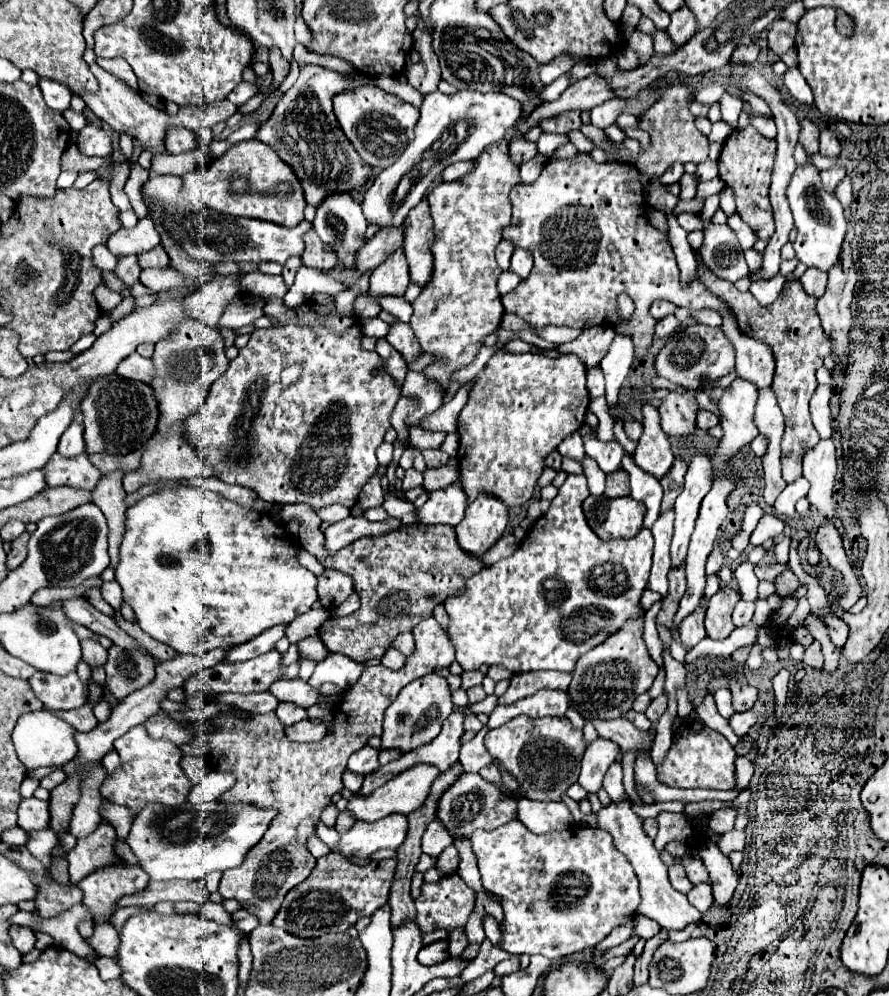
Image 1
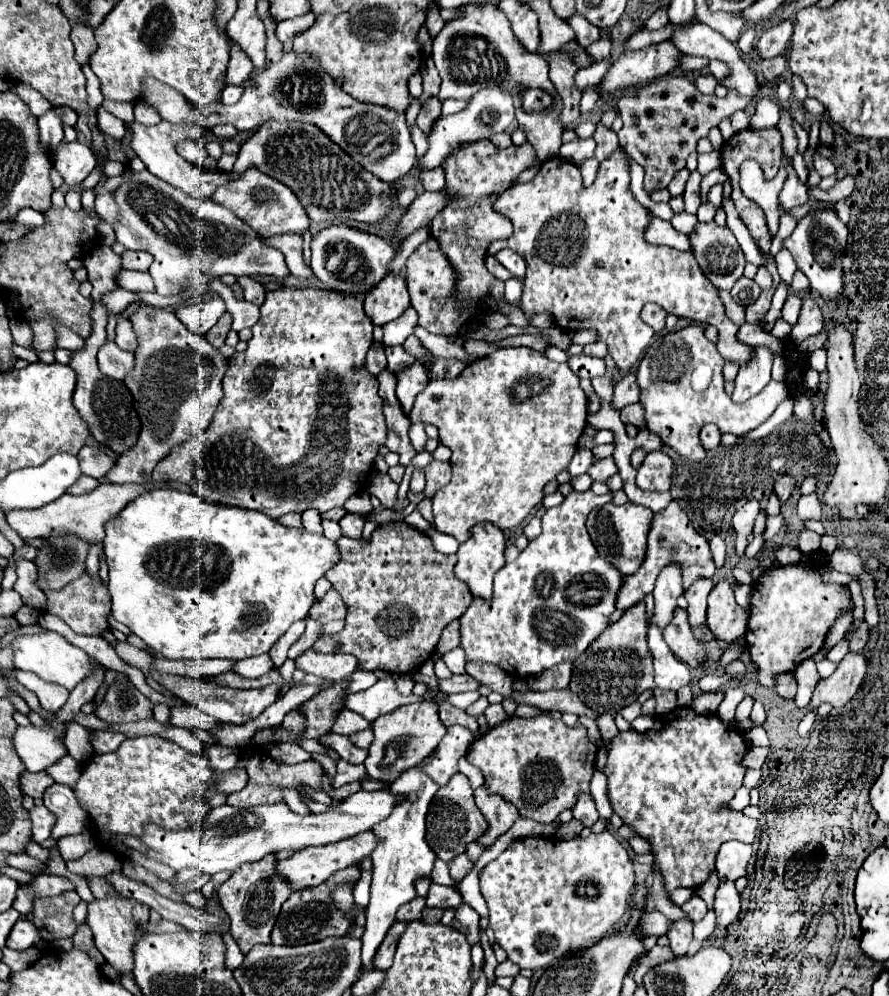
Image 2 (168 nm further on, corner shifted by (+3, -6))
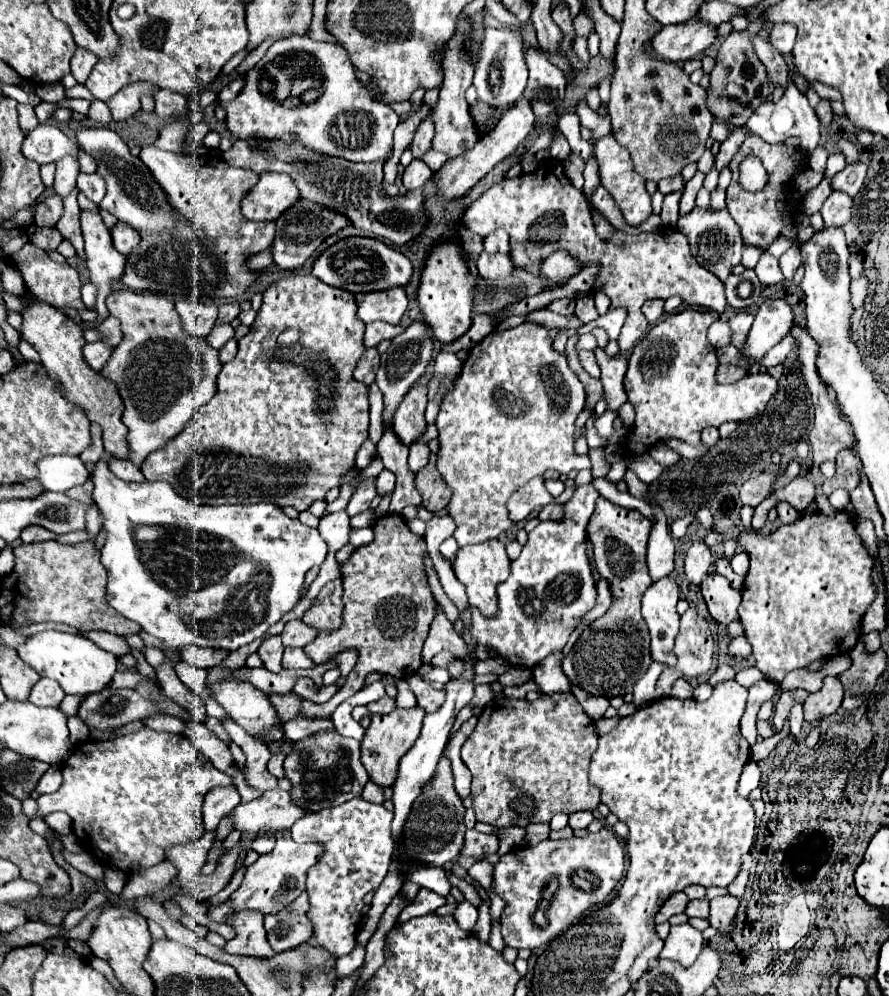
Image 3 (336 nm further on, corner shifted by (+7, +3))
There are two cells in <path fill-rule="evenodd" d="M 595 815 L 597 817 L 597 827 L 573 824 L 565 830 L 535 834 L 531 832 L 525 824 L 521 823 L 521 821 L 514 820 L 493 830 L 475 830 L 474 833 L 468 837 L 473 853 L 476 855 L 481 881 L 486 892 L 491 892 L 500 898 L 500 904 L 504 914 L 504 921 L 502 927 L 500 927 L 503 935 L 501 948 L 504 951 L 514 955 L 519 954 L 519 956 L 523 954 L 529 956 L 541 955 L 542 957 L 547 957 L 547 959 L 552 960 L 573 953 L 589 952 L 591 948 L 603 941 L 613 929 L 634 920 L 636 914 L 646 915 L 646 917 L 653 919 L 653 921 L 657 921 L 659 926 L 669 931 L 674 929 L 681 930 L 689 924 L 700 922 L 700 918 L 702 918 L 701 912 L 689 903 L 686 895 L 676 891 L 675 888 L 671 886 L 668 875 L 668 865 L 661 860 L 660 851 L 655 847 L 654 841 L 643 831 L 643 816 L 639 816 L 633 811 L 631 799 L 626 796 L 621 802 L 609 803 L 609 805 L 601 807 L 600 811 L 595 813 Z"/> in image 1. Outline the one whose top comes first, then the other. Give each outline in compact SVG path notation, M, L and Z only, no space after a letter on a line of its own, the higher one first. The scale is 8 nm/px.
M626 796L621 802L609 803L609 805L601 807L595 815L597 827L611 834L615 848L629 860L636 877L639 878L640 905L636 914L646 915L669 931L681 930L689 924L699 923L702 918L701 912L689 903L686 895L671 886L668 865L661 860L660 851L655 847L654 841L643 831L643 816L639 816L633 811L631 799Z
M514 820L493 830L475 830L468 839L470 840L473 853L476 855L481 881L486 892L491 892L500 898L504 914L504 921L502 927L500 927L503 935L501 948L508 953L519 954L519 956L523 954L529 956L541 955L542 957L547 957L547 959L555 960L555 958L573 953L589 952L591 948L603 941L613 929L629 923L629 921L634 920L634 917L636 917L636 911L640 905L639 878L636 877L636 873L629 860L615 848L611 834L600 829L600 827L573 824L565 830L535 834L521 821Z

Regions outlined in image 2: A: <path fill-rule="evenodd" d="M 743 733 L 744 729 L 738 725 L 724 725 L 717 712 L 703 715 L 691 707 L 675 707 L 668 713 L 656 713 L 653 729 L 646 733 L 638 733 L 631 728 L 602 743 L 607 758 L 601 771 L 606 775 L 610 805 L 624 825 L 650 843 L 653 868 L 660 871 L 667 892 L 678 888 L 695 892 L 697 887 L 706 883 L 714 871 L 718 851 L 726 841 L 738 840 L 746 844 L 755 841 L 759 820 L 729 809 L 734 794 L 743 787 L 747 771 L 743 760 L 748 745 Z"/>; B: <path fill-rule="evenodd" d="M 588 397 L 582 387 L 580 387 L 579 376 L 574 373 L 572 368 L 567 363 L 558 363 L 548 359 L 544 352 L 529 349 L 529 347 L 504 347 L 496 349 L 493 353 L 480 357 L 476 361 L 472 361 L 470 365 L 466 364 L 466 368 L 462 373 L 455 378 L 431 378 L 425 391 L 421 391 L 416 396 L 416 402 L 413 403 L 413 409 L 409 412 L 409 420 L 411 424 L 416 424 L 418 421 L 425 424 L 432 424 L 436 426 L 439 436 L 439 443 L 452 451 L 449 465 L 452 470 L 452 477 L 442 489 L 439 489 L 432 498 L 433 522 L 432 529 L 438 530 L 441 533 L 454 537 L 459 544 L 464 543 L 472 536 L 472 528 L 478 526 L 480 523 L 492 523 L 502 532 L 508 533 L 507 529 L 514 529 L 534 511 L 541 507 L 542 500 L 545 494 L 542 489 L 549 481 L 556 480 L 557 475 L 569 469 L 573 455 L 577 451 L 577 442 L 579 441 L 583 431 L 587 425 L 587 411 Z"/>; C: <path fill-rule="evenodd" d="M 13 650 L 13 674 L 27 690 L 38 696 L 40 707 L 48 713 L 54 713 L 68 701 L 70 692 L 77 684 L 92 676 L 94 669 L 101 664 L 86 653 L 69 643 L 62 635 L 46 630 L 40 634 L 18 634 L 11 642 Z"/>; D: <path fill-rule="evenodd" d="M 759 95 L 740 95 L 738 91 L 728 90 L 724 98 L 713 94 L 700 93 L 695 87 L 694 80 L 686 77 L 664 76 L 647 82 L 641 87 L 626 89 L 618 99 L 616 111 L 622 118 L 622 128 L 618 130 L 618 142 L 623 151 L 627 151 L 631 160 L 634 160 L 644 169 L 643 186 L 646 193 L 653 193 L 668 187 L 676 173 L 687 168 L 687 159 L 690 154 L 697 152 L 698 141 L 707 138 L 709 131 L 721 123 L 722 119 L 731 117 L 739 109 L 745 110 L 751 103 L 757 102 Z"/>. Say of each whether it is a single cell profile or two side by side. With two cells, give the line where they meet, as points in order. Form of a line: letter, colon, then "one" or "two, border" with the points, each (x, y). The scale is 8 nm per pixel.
A: one
B: one
C: two, border (15, 669), (33, 672), (43, 680), (55, 682), (71, 691)
D: one

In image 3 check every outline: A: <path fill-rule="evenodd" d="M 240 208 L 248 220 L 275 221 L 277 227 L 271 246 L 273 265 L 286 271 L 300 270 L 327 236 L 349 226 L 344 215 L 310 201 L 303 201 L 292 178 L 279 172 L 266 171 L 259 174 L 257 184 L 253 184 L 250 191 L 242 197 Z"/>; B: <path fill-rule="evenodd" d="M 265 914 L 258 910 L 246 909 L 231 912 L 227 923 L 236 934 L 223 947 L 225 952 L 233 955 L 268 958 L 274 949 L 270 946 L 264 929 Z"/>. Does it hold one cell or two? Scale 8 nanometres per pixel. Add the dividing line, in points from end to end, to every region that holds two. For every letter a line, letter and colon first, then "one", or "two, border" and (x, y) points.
A: two, border (301, 200), (288, 208), (275, 221)
B: one

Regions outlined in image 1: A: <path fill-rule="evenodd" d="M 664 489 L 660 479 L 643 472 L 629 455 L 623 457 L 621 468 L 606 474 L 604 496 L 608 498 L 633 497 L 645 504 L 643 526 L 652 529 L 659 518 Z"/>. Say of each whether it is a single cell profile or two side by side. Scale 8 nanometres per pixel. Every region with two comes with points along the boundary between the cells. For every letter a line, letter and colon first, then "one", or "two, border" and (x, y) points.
A: two, border (621, 467), (629, 475), (630, 495)

